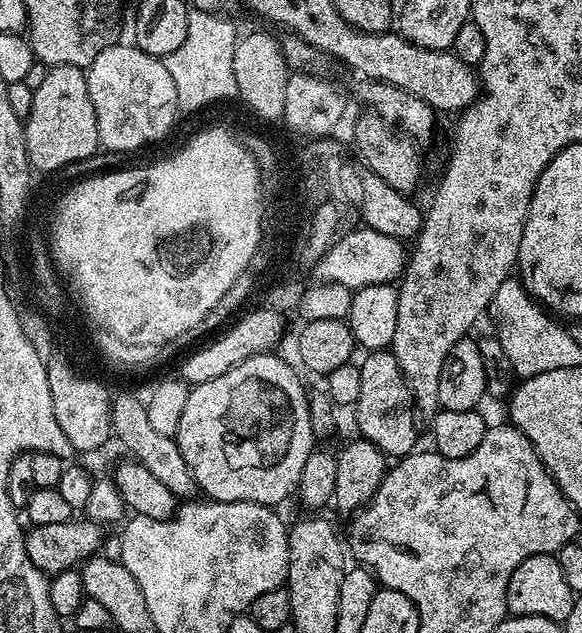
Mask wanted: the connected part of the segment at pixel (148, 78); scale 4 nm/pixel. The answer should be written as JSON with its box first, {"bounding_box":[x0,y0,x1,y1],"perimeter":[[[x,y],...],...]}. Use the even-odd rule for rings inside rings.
{"bounding_box":[86,43,180,153],"perimeter":[[[113,43],[93,59],[86,70],[89,95],[97,111],[99,144],[104,150],[127,153],[159,141],[180,116],[177,88],[160,58],[141,51],[133,43]]]}

